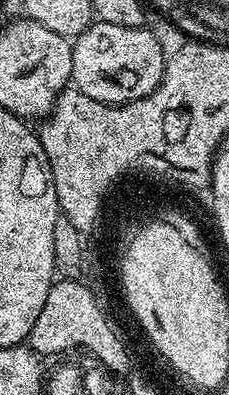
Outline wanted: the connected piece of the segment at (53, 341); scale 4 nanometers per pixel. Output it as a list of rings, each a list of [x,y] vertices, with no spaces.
[[[55,279],[48,290],[48,302],[44,302],[44,310],[40,310],[40,318],[36,318],[36,326],[32,326],[28,344],[39,357],[54,356],[57,352],[66,352],[69,348],[83,348],[91,352],[99,365],[113,374],[124,374],[131,371],[130,352],[124,341],[118,337],[116,329],[110,325],[111,317],[96,306],[93,295],[79,283],[63,279]]]

